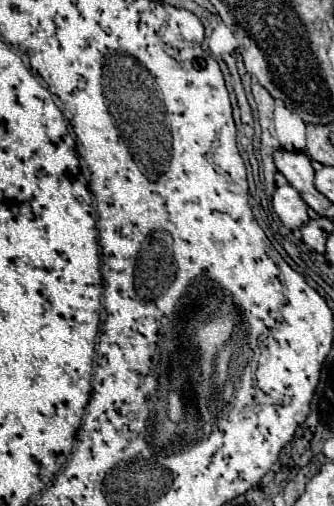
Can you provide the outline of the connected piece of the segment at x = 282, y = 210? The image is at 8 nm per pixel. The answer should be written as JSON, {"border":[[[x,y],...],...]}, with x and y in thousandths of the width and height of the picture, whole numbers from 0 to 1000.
{"border":[[[841,366],[817,381],[817,413],[865,453],[895,453],[925,437],[919,405],[883,370]]]}

